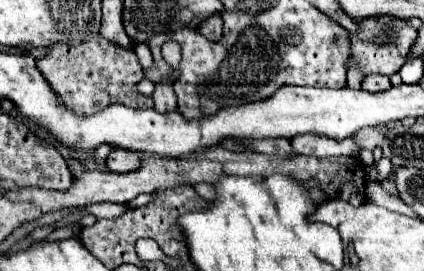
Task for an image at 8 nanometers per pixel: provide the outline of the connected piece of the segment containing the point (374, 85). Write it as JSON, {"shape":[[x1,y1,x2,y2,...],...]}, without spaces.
{"shape":[[384,76,364,78,364,82,362,82,362,90,366,90,366,92,386,92,390,88,392,88,390,78,384,78]]}

